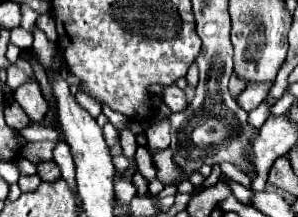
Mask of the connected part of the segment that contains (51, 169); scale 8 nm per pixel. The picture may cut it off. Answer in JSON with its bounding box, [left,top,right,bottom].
[37,163,61,183]

